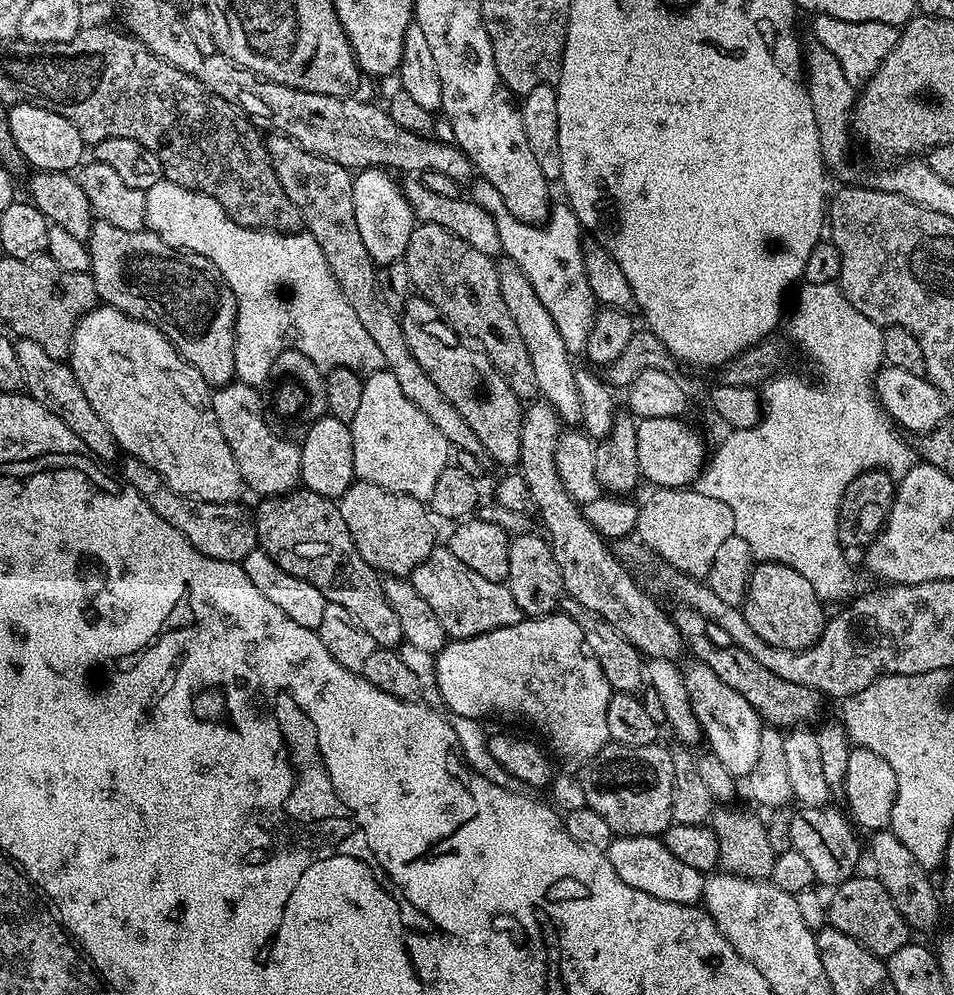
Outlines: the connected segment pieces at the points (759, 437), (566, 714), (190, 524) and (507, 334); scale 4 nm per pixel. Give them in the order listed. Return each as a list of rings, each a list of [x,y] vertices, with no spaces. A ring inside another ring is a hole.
[[[785,374],[777,375],[775,378],[767,381],[762,388],[763,408],[760,420],[752,428],[738,428],[729,431],[728,437],[724,440],[724,445],[717,450],[716,453],[711,453],[710,459],[704,466],[700,475],[694,481],[695,491],[706,494],[706,498],[718,498],[718,502],[726,502],[726,506],[730,506],[730,510],[734,514],[734,526],[736,527],[735,535],[741,536],[750,547],[751,551],[755,553],[759,559],[764,562],[771,562],[774,564],[785,564],[794,570],[798,570],[798,574],[802,574],[802,578],[806,578],[806,582],[810,582],[810,586],[814,586],[816,595],[820,597],[821,601],[828,602],[828,600],[840,600],[843,596],[851,597],[857,591],[856,576],[852,573],[850,565],[844,561],[844,552],[838,545],[824,544],[824,540],[832,540],[836,536],[836,524],[838,528],[838,520],[832,516],[824,516],[824,511],[827,508],[832,508],[843,501],[850,482],[856,480],[858,474],[869,470],[879,469],[887,462],[888,456],[892,456],[896,452],[896,448],[892,445],[892,436],[884,429],[886,425],[886,416],[883,411],[875,403],[868,404],[865,408],[860,408],[855,412],[852,408],[827,408],[824,405],[824,392],[816,384],[811,384],[808,380],[803,380],[800,376],[784,376]]]
[[[563,614],[522,618],[514,626],[490,630],[465,640],[452,640],[435,657],[436,688],[443,707],[448,707],[452,716],[479,721],[483,721],[484,716],[528,719],[548,739],[547,747],[564,760],[599,757],[604,745],[609,743],[607,711],[613,690],[610,682],[606,682],[606,674],[602,674],[602,666],[584,643],[584,635],[574,618]]]
[[[125,459],[123,483],[134,486],[147,504],[170,526],[180,531],[181,536],[193,544],[197,552],[201,552],[209,560],[230,560],[242,562],[246,554],[250,554],[258,547],[256,525],[251,511],[243,508],[243,503],[205,504],[193,502],[189,497],[181,496],[173,490],[153,468],[146,466],[140,460]]]
[[[420,222],[410,234],[402,263],[408,269],[411,287],[416,287],[420,291],[417,293],[433,304],[440,317],[455,328],[457,333],[465,337],[477,336],[484,342],[492,340],[496,346],[502,342],[508,349],[515,350],[508,358],[509,369],[503,371],[504,381],[521,398],[537,395],[534,362],[524,348],[522,334],[518,334],[518,326],[502,296],[500,272],[493,257],[482,254],[482,250],[474,250],[474,246],[470,246],[441,224]]]

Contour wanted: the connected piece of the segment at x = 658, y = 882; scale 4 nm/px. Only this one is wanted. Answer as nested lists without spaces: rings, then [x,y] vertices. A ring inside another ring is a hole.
[[[616,836],[606,853],[614,874],[634,890],[675,904],[699,905],[704,899],[705,873],[693,870],[666,850],[663,839],[654,836]]]

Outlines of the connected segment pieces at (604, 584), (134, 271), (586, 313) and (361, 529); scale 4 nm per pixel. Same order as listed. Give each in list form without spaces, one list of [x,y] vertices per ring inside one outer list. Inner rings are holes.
[[[539,403],[529,408],[527,405],[524,412],[524,425],[520,428],[520,464],[523,478],[532,489],[538,515],[548,527],[547,535],[554,562],[558,562],[562,574],[565,593],[595,616],[610,622],[610,626],[614,626],[614,630],[618,630],[645,657],[675,661],[679,652],[685,651],[683,637],[675,628],[671,615],[667,611],[664,613],[632,581],[633,573],[616,559],[615,551],[611,547],[604,548],[606,540],[597,525],[583,520],[585,509],[573,500],[556,469],[556,445],[562,436],[560,415],[551,404]]]
[[[102,219],[93,223],[86,243],[96,294],[105,305],[155,326],[180,351],[184,360],[204,375],[204,381],[208,385],[223,386],[233,383],[236,375],[236,296],[225,282],[223,271],[217,264],[210,262],[205,256],[170,247],[157,232],[122,230],[118,226],[110,226]]]
[[[480,178],[475,184],[475,202],[494,218],[503,255],[508,255],[512,259],[509,261],[532,283],[542,306],[546,306],[550,318],[554,318],[558,334],[562,334],[562,342],[566,342],[569,352],[583,353],[588,347],[592,324],[596,321],[598,301],[586,278],[580,219],[574,215],[567,203],[561,202],[557,208],[555,205],[551,209],[550,223],[547,226],[525,224],[523,220],[510,214],[502,194],[498,194],[498,190],[489,180]],[[548,226],[549,228],[544,228]]]
[[[354,482],[339,497],[338,503],[362,558],[366,558],[368,565],[377,573],[389,577],[411,577],[416,567],[427,560],[437,547],[436,532],[432,529],[433,517],[423,500],[367,482]]]

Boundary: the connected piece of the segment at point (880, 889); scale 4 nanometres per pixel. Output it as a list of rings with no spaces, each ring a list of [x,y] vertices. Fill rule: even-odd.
[[[854,874],[833,889],[834,894],[828,898],[826,904],[826,920],[831,927],[854,938],[875,956],[886,958],[909,943],[911,937],[909,934],[912,934],[912,930],[894,906],[892,898],[878,878],[870,874],[869,876],[860,875]]]

